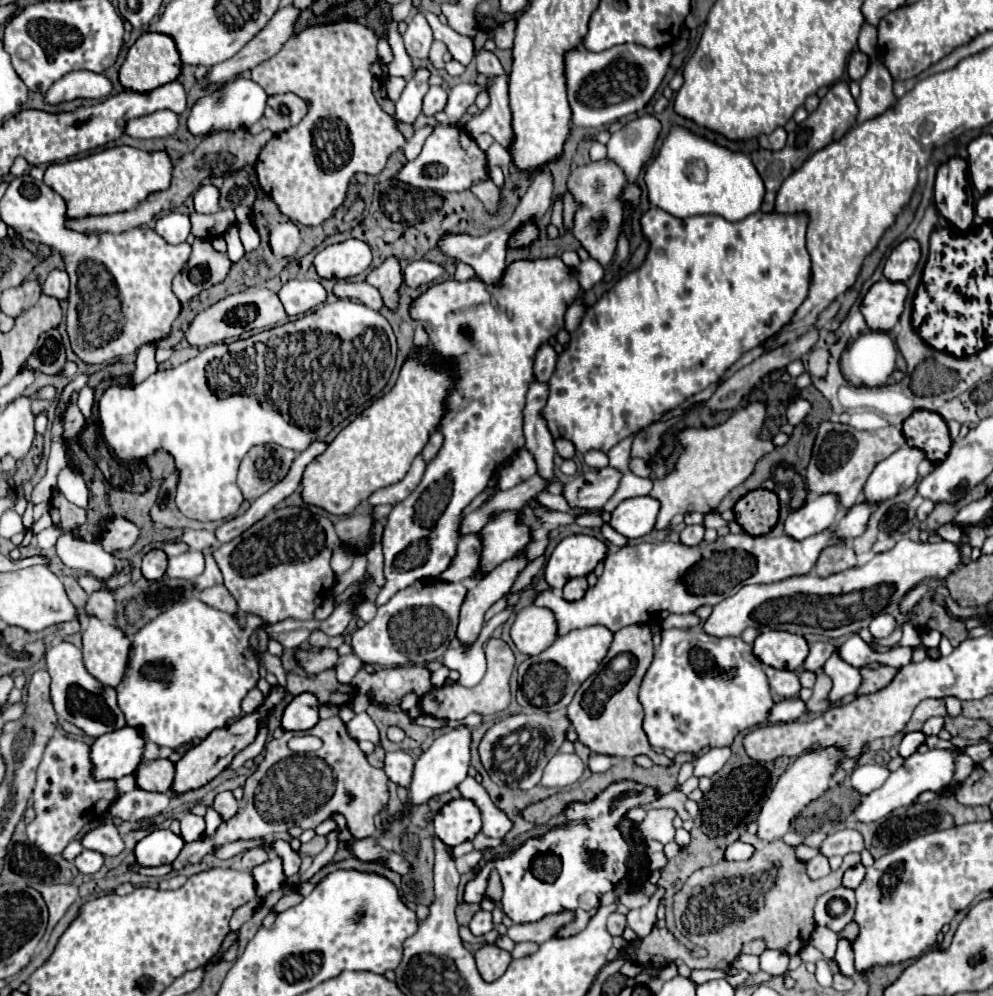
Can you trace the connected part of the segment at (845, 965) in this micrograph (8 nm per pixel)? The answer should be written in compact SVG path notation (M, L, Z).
M846 939L838 941L838 951L836 951L836 963L840 967L840 973L844 977L854 977L856 969L854 969L854 953L852 953L852 945Z

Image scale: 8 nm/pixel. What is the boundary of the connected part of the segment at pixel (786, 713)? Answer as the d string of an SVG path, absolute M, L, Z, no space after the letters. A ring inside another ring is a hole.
M790 699L775 703L768 715L770 723L790 722L797 720L806 712L805 703L799 699Z

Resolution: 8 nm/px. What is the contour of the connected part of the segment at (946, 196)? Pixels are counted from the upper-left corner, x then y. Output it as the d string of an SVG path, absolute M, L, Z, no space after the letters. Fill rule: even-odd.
M954 157L938 167L934 185L936 209L946 221L950 221L960 231L966 231L974 219L974 205L970 195L966 195L966 187L968 165L964 159Z

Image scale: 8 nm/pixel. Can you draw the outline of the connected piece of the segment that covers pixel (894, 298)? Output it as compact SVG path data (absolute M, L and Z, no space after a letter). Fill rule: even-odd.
M888 279L874 283L860 305L866 325L872 331L890 331L902 313L906 293L906 285L896 285Z

